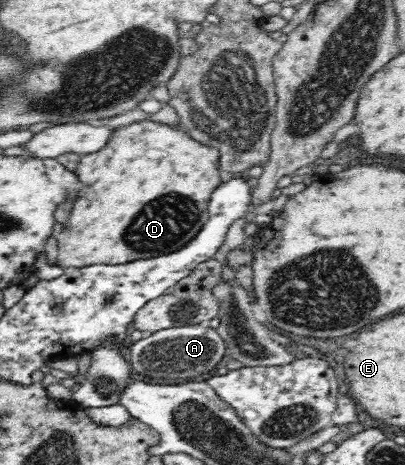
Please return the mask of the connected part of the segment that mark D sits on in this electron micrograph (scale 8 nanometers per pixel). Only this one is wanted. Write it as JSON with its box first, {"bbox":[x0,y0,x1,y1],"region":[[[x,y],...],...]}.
{"bbox":[57,119,222,269],"region":[[[146,119],[113,129],[110,136],[105,148],[80,157],[77,176],[83,182],[91,180],[89,196],[95,198],[79,198],[73,204],[73,214],[57,242],[57,261],[64,269],[123,264],[137,258],[174,253],[185,246],[206,223],[211,194],[222,184],[219,177],[219,149],[193,140],[183,130]]]}

